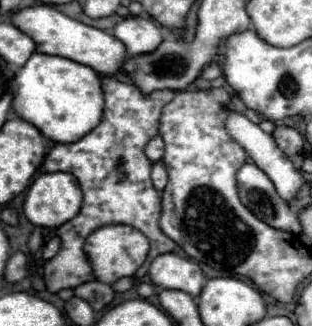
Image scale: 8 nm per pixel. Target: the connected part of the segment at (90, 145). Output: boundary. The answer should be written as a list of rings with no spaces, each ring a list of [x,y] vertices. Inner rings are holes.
[[[105,77],[101,81],[101,89],[105,99],[101,123],[75,143],[57,143],[47,153],[41,165],[43,173],[67,171],[75,175],[83,189],[85,199],[81,211],[71,221],[67,221],[57,229],[57,235],[61,237],[61,249],[43,267],[45,285],[51,293],[71,287],[71,265],[75,265],[75,269],[83,269],[83,273],[91,269],[83,245],[85,239],[103,225],[117,225],[117,223],[131,225],[149,239],[151,251],[147,255],[147,261],[131,279],[139,281],[149,271],[149,263],[159,253],[169,253],[175,249],[175,243],[159,229],[161,197],[151,185],[151,161],[143,153],[147,141],[159,133],[161,109],[173,99],[175,93],[165,89],[145,97],[133,83],[117,81],[113,77]]]

